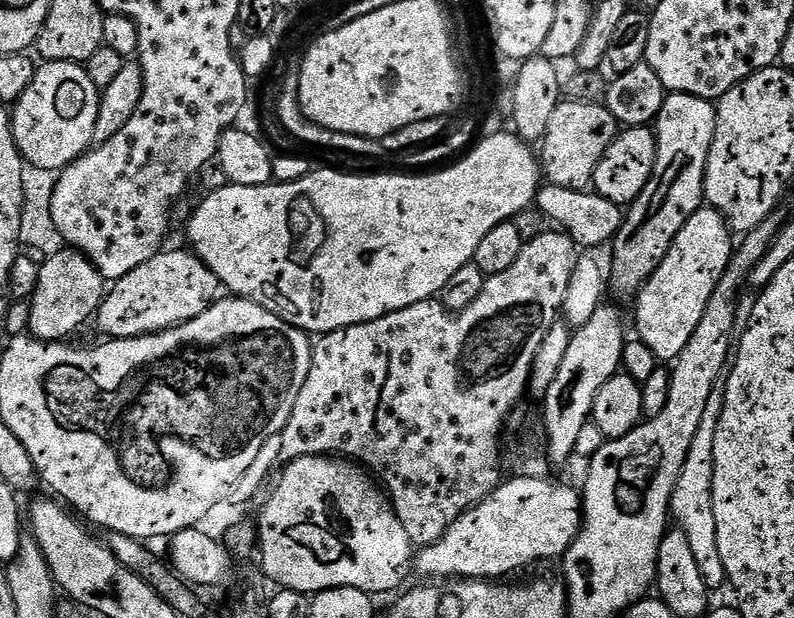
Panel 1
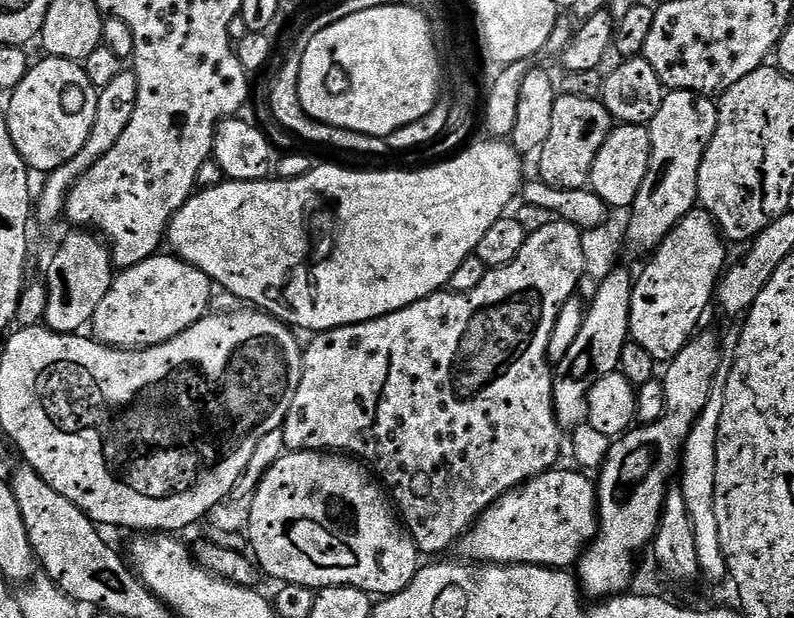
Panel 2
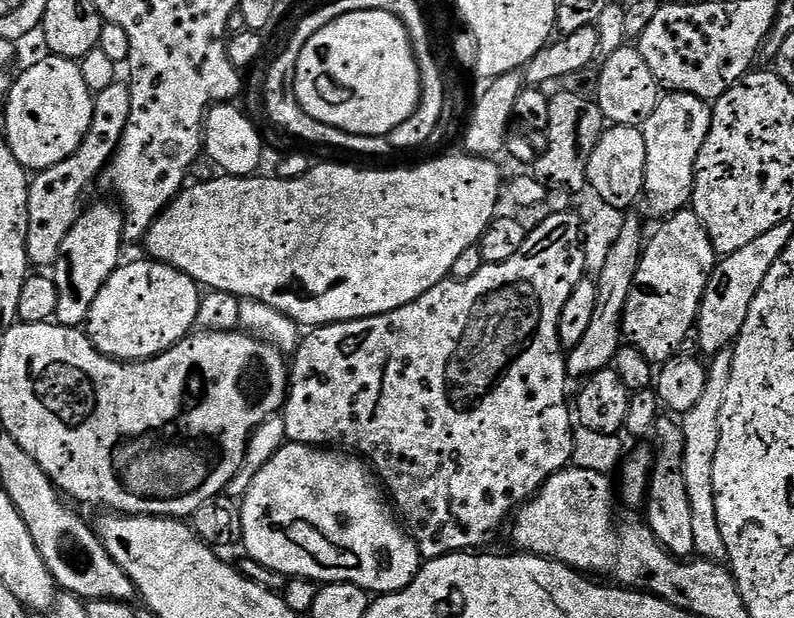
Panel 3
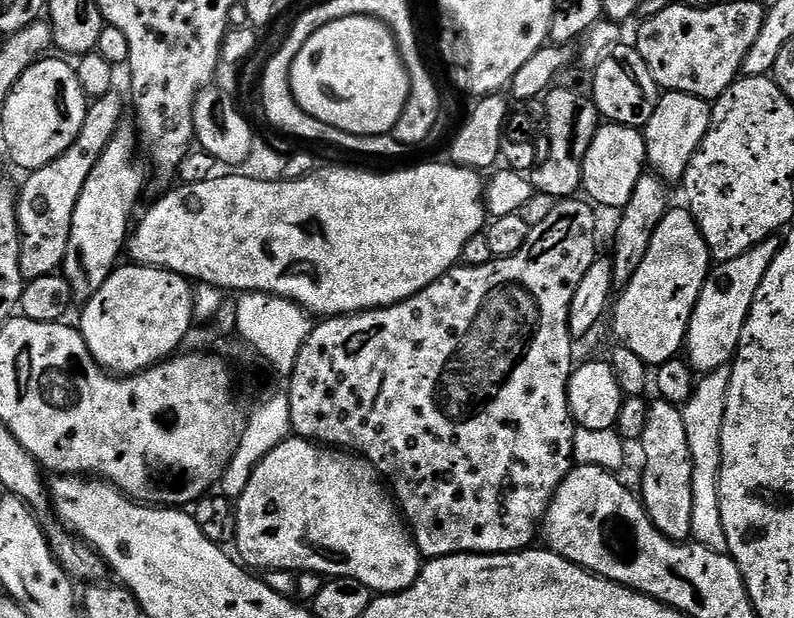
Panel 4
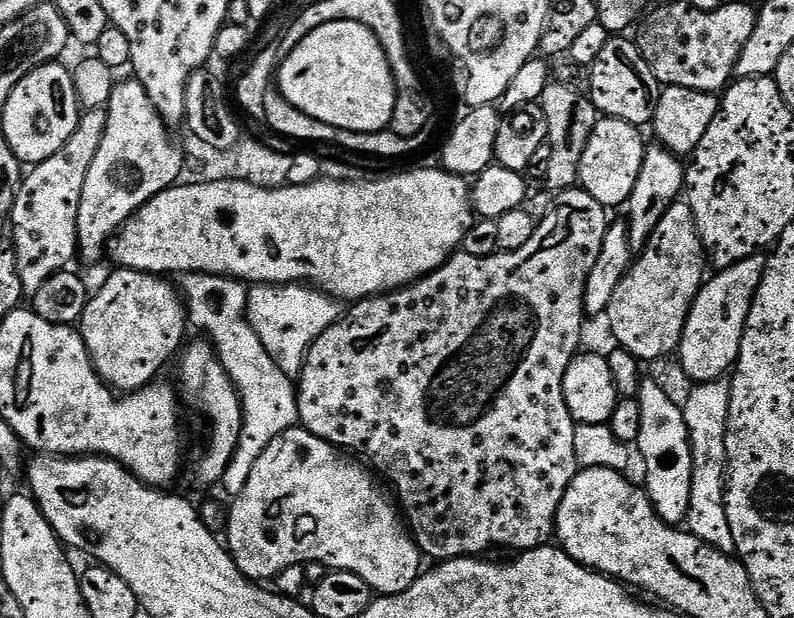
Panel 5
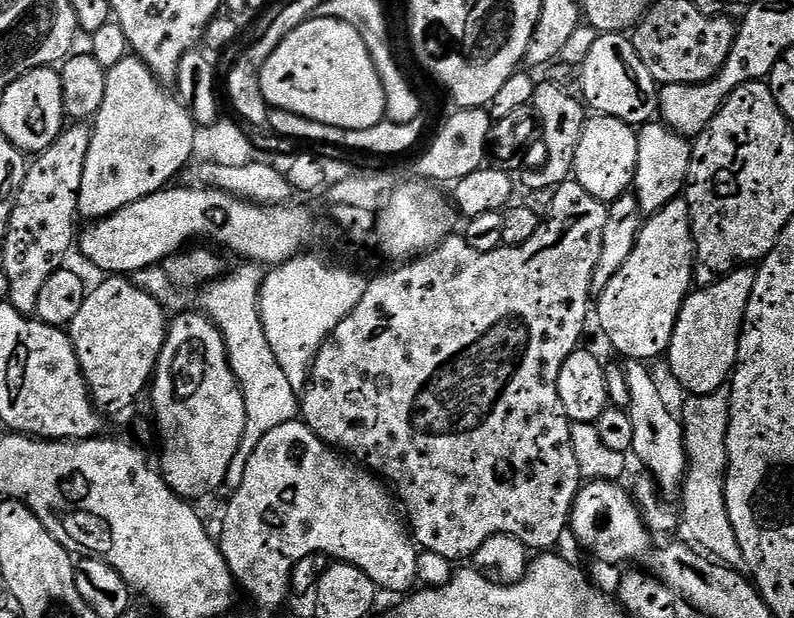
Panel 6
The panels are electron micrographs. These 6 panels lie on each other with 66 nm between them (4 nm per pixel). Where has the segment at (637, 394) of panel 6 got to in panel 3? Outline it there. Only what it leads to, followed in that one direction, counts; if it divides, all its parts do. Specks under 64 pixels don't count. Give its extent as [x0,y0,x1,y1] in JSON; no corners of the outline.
[646,418,696,558]

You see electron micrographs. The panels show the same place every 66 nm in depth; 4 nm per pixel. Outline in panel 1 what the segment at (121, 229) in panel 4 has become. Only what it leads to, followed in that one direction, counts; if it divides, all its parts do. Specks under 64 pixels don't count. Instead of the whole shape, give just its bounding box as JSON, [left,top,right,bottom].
[26,247,106,342]

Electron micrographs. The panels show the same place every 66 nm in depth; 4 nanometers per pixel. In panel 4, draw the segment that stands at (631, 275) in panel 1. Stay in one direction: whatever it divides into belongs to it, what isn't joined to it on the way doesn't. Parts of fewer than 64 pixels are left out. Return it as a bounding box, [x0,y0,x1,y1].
[642,92,711,182]

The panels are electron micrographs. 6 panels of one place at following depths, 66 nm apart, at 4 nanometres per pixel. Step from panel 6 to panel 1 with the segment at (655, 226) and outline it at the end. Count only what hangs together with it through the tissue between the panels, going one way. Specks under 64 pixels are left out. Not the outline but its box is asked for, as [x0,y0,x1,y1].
[634,206,734,362]

